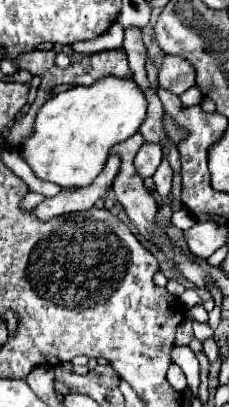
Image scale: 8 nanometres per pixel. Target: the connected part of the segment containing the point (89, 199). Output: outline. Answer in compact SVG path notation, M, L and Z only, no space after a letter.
M109 156L103 170L89 186L77 188L77 190L61 190L57 196L45 198L37 208L33 208L33 214L45 222L55 216L63 216L63 214L71 214L71 212L79 212L79 210L89 210L105 194L105 190L111 188L113 178L119 170L119 164L121 162L117 156Z

